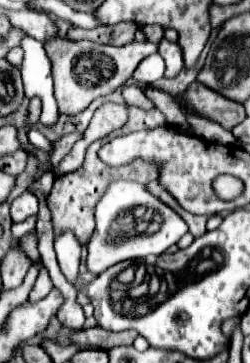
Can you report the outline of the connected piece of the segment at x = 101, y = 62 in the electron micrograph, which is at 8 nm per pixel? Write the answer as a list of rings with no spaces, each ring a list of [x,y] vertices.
[[[55,39],[55,41],[45,43],[45,51],[53,63],[57,105],[87,107],[93,99],[113,93],[127,79],[131,79],[137,65],[145,57],[157,53],[157,43],[143,39],[143,41],[123,45],[123,47],[113,47],[113,45],[101,45],[101,43],[93,43],[93,41]]]

